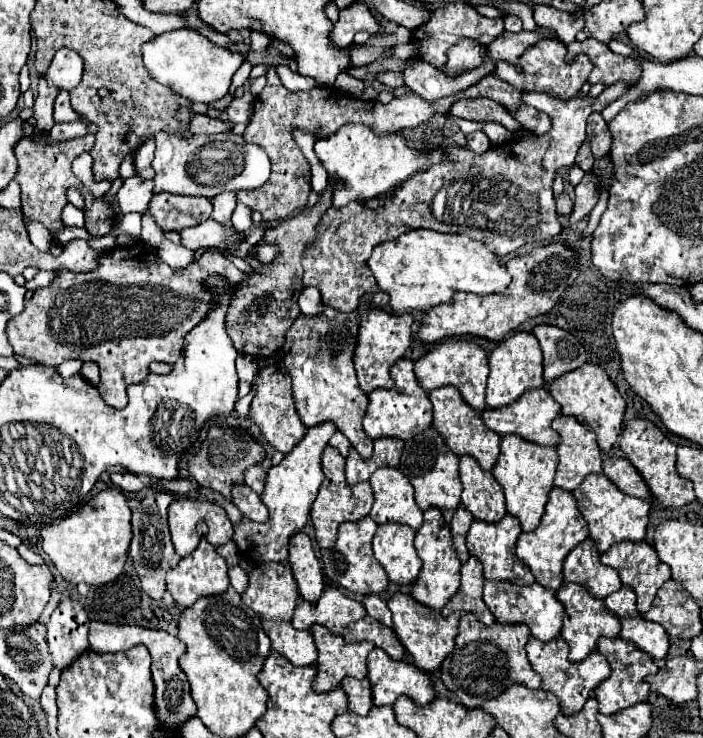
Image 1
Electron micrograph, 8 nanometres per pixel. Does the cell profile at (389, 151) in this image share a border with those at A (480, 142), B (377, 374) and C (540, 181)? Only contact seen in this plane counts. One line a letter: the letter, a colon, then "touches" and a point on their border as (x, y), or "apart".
A: apart
B: apart
C: touches (422, 170)

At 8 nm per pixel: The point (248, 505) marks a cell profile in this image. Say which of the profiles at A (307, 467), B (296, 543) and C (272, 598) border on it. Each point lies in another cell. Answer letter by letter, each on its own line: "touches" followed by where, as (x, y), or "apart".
A: touches (266, 509)
B: apart
C: apart

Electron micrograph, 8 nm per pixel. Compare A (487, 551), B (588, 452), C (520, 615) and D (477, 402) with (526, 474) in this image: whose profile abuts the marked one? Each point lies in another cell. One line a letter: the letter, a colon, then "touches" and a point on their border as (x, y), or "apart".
A: touches (517, 519)
B: touches (556, 466)
C: apart
D: apart

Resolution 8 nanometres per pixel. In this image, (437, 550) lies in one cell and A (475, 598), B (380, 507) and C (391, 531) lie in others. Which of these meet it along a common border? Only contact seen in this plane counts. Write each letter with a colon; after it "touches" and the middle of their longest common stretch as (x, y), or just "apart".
A: touches (457, 589)
B: touches (422, 520)
C: touches (418, 557)

